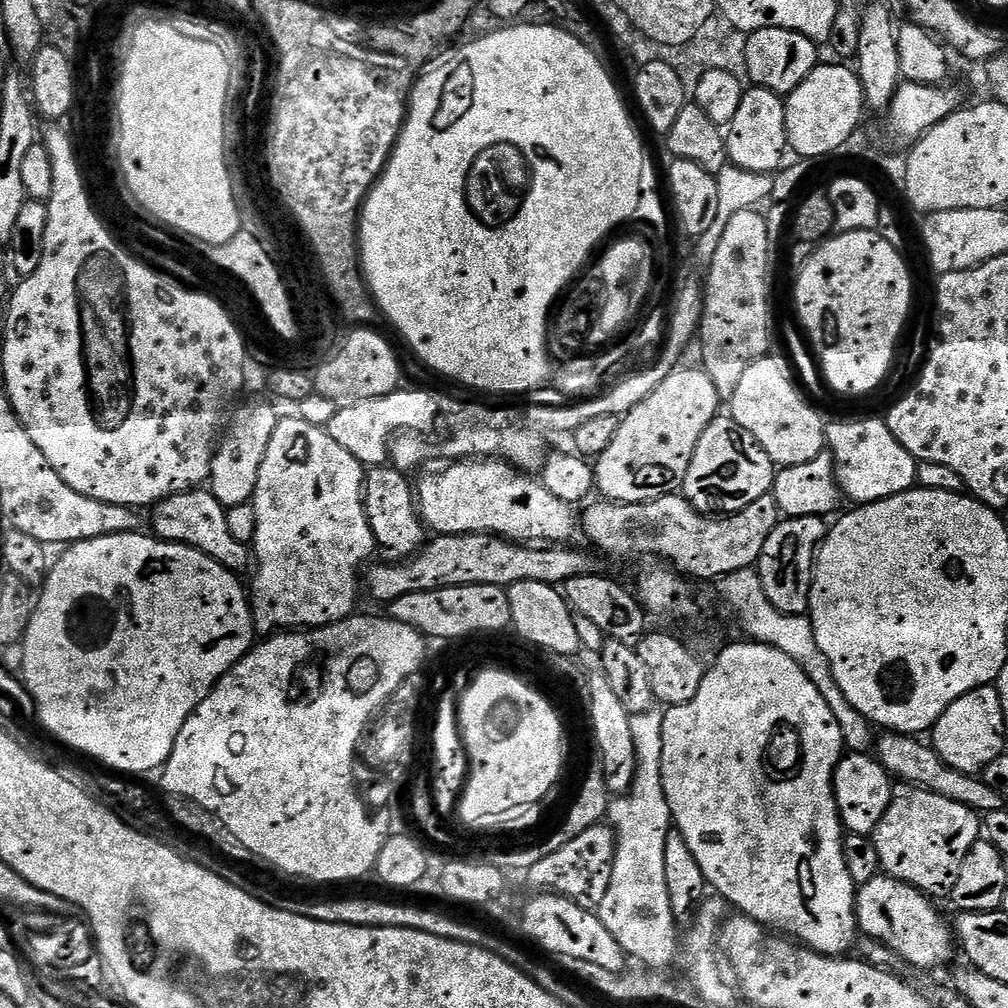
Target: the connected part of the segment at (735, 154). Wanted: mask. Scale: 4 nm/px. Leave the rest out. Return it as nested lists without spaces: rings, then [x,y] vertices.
[[[749,87],[745,91],[738,110],[734,113],[734,122],[727,133],[728,158],[742,170],[775,173],[785,163],[784,152],[789,151],[786,134],[785,97],[765,88]]]

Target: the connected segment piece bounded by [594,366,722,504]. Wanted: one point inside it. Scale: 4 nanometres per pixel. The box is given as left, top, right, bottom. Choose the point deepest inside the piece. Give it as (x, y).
(648, 459)

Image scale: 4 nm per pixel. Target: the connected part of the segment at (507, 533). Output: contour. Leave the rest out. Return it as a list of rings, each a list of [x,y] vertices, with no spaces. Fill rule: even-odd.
[[[464,458],[452,462],[449,468],[441,470],[437,476],[424,476],[418,480],[418,503],[420,516],[433,533],[441,536],[465,536],[466,534],[482,534],[498,536],[502,540],[510,540],[531,545],[543,542],[548,546],[564,546],[569,543],[575,532],[578,532],[578,516],[573,505],[562,502],[562,498],[554,498],[550,490],[539,479],[531,480],[515,464],[503,458]]]

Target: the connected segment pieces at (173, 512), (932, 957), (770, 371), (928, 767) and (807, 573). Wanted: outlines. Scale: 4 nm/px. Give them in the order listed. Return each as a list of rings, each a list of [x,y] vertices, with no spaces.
[[[193,490],[174,494],[170,498],[160,501],[151,509],[152,528],[159,539],[167,540],[169,544],[189,544],[202,554],[214,558],[226,570],[237,574],[249,571],[254,556],[249,545],[237,542],[230,534],[230,526],[226,523],[226,509],[214,498],[211,490]]]
[[[881,874],[879,876],[875,876],[874,878],[870,878],[870,882],[866,882],[865,884],[859,885],[858,891],[856,893],[856,919],[858,921],[858,928],[861,933],[869,940],[877,940],[878,942],[882,942],[886,945],[886,947],[893,952],[897,957],[900,956],[905,960],[908,964],[913,964],[916,968],[940,968],[944,963],[947,962],[948,959],[952,956],[952,944],[954,948],[954,932],[950,927],[949,921],[948,924],[946,921],[940,917],[940,912],[935,908],[933,901],[929,899],[929,897],[925,896],[923,892],[920,891],[919,888],[915,888],[914,886],[910,886],[906,882],[902,882],[901,880],[895,880],[893,876],[889,876],[887,874]]]
[[[769,354],[750,366],[746,374],[742,374],[742,382],[738,382],[738,390],[734,390],[730,401],[730,415],[732,419],[742,426],[742,430],[754,434],[758,446],[770,454],[772,463],[777,469],[790,466],[802,466],[802,462],[810,462],[810,458],[818,458],[820,452],[826,448],[826,420],[823,420],[810,405],[804,401],[804,396],[799,392],[797,381],[792,381],[792,372],[788,364],[780,356]]]
[[[885,731],[884,736],[875,741],[874,756],[880,765],[888,771],[889,776],[897,781],[914,784],[918,788],[925,788],[934,794],[942,794],[942,798],[950,798],[950,802],[962,802],[970,810],[978,814],[993,812],[1005,807],[1006,801],[998,790],[990,790],[990,786],[979,775],[971,776],[954,770],[954,766],[946,766],[942,758],[923,739],[912,734]]]
[[[821,517],[781,519],[776,529],[766,538],[766,546],[760,555],[758,571],[766,598],[779,612],[787,616],[807,613],[812,589],[812,577],[816,567],[816,553],[824,543],[826,524]]]

